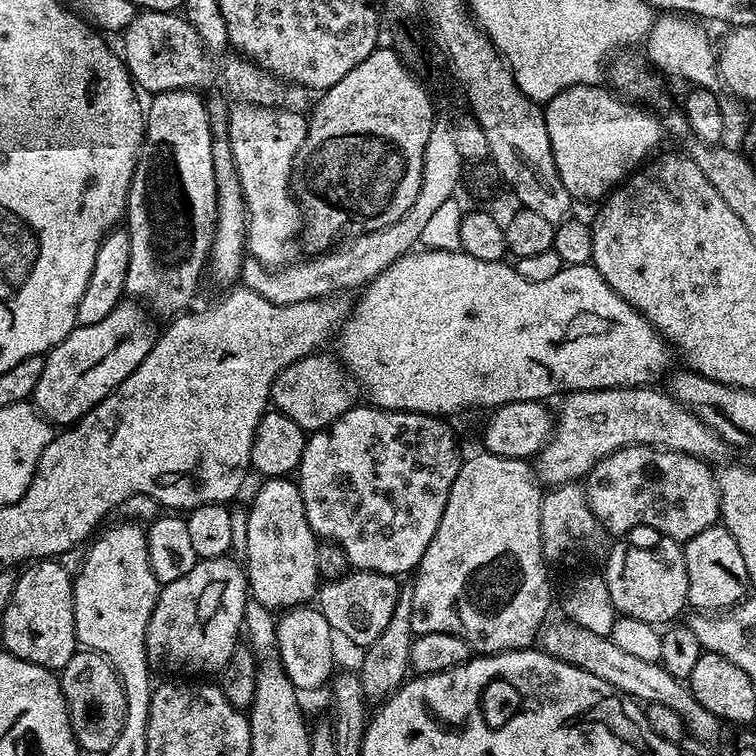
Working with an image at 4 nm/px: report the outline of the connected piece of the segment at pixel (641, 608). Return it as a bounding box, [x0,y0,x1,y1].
[602,538,688,625]

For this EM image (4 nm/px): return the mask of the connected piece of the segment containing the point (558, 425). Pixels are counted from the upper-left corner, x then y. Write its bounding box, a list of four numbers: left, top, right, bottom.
[534,386,726,486]

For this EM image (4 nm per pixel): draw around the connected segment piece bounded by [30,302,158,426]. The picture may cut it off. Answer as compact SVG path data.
M121 302L102 322L94 326L77 326L71 334L52 351L44 356L42 378L38 378L38 386L34 386L30 400L37 412L53 426L71 426L85 416L92 408L97 408L128 375L146 358L146 354L156 343L158 336L152 333L153 321L149 313L139 303Z

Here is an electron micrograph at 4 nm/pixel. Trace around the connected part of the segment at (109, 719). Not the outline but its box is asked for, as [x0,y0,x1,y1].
[58,650,126,754]

